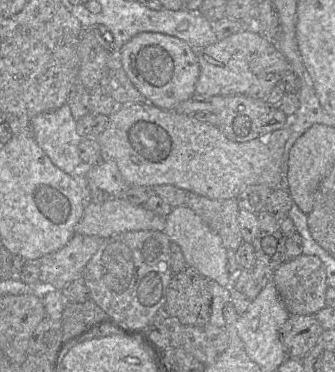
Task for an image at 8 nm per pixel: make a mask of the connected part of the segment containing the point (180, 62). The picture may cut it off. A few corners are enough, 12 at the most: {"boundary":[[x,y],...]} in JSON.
{"boundary":[[142,32],[119,50],[145,100],[166,110],[195,94],[196,49]]}

